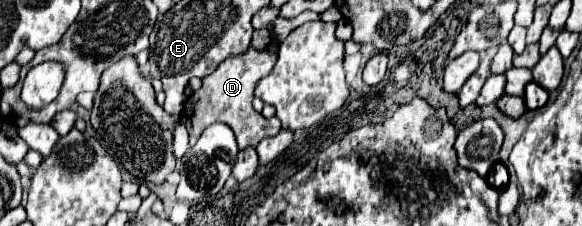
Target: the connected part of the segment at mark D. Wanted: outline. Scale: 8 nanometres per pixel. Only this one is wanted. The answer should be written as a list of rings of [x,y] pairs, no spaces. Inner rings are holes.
[[[248,48],[242,56],[232,56],[232,58],[224,60],[216,72],[206,76],[202,80],[202,88],[190,96],[190,106],[186,100],[186,106],[182,112],[182,120],[186,122],[186,126],[188,126],[188,114],[190,114],[190,128],[188,128],[190,130],[190,146],[194,146],[198,136],[202,134],[202,130],[214,122],[224,122],[234,130],[240,150],[244,150],[248,146],[258,146],[258,142],[266,136],[276,136],[280,132],[278,118],[276,116],[264,118],[260,112],[256,112],[252,108],[256,84],[260,78],[267,76],[272,71],[274,62],[276,62],[276,50]]]

